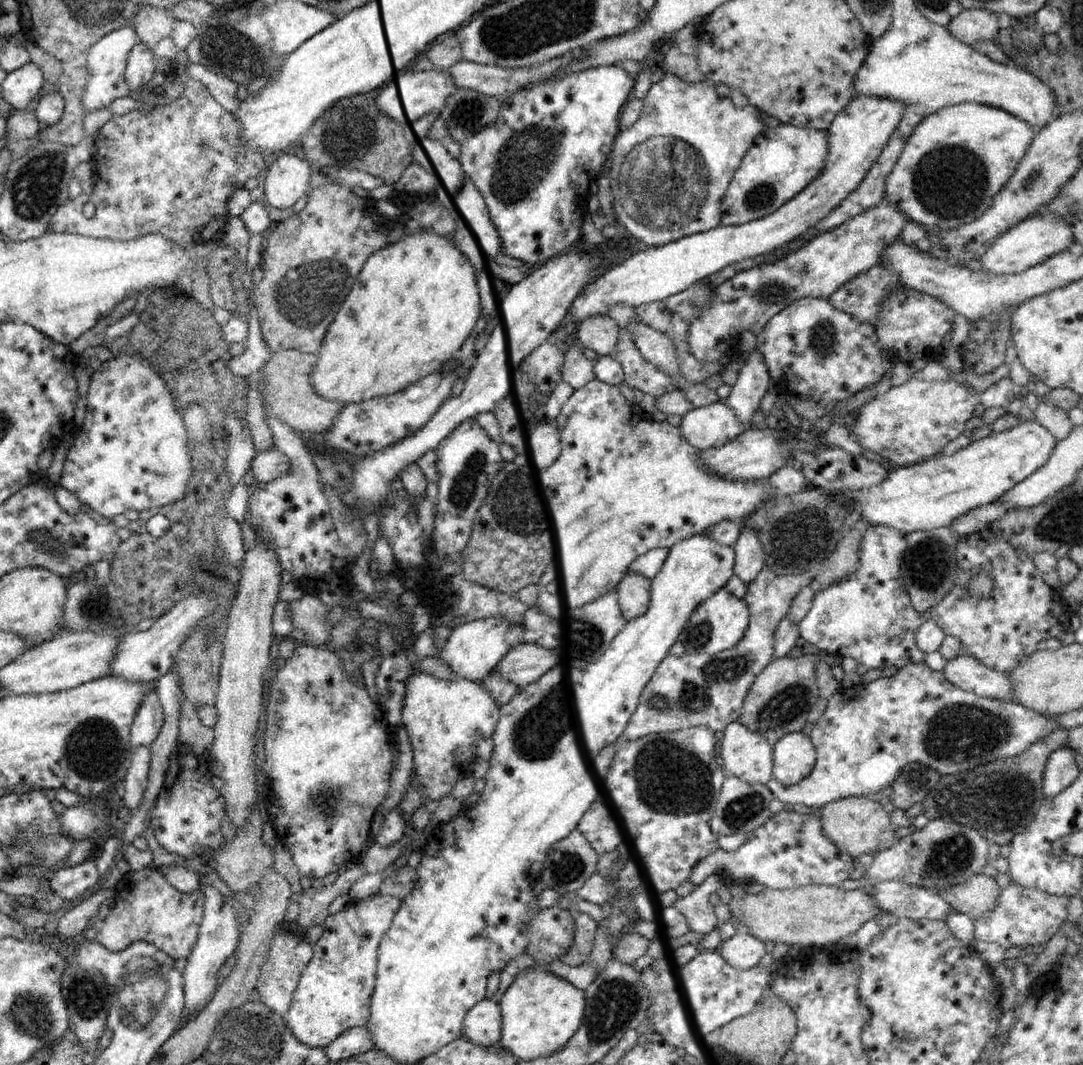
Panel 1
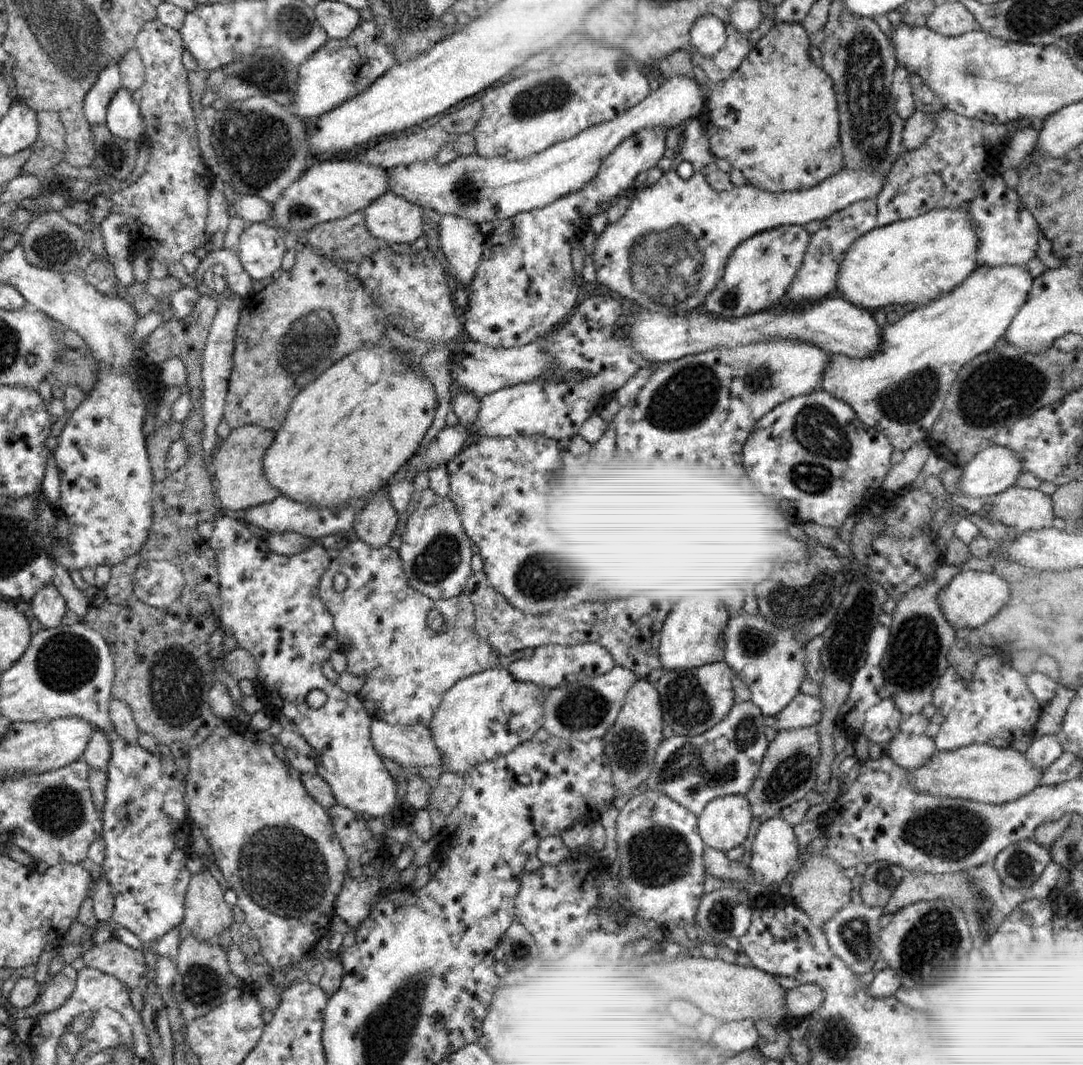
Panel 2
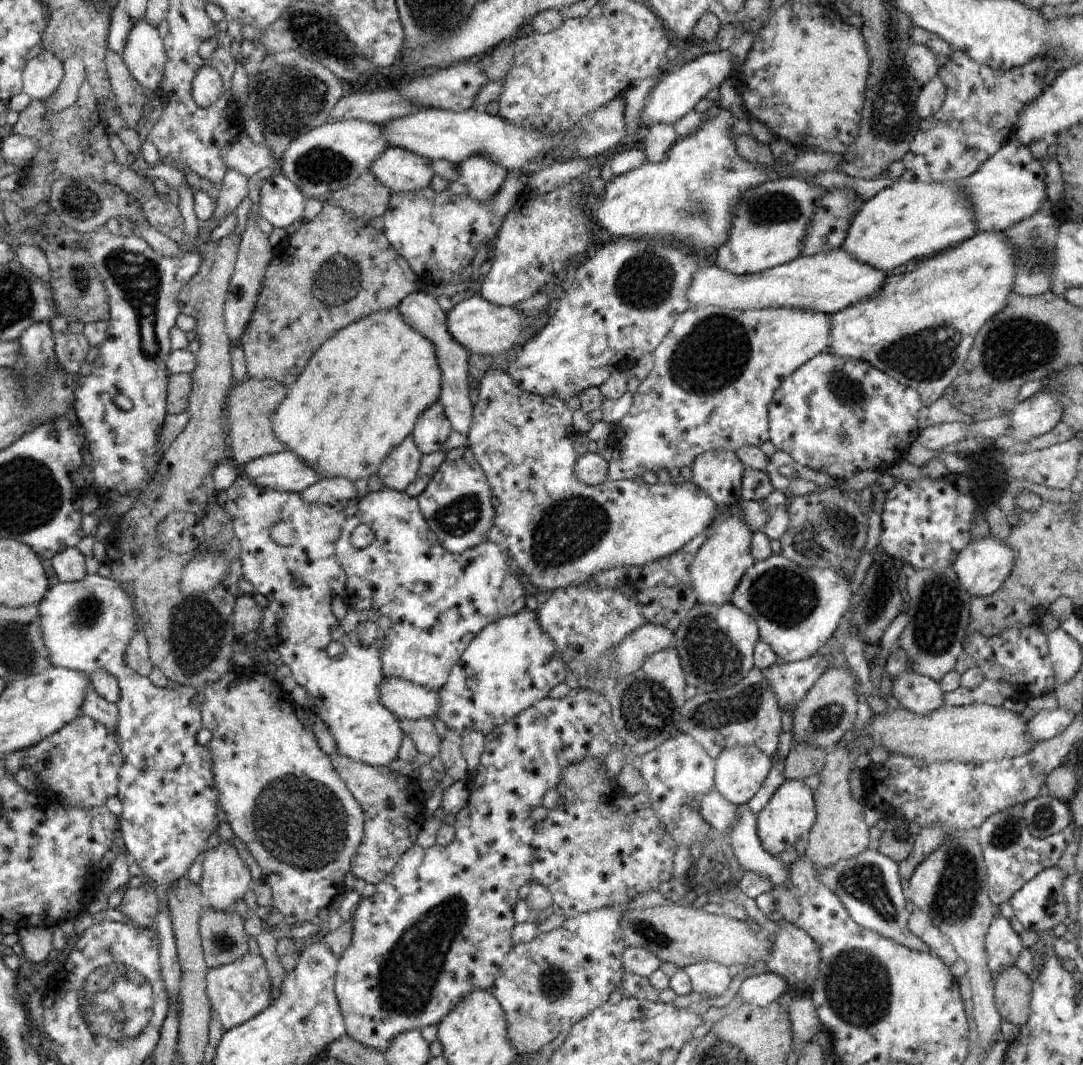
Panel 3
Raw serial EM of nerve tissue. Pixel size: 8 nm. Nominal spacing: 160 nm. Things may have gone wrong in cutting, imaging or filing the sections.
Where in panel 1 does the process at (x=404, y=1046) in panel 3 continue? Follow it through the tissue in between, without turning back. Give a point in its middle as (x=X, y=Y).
(x=483, y=1027)

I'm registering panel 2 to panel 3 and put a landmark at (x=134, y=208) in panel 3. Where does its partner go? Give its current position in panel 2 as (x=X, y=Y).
(x=114, y=258)

